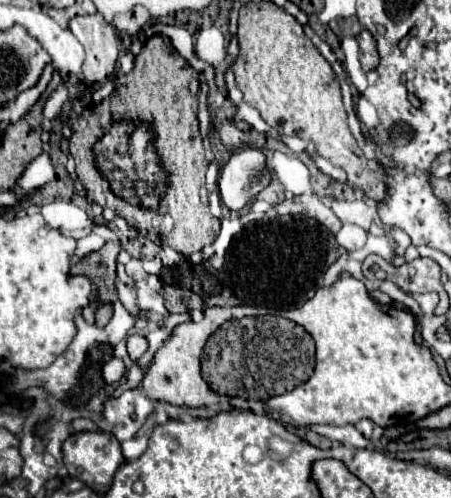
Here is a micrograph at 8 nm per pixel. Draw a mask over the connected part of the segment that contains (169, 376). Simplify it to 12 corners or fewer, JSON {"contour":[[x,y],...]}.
{"contour":[[237,305],[181,323],[141,379],[149,399],[203,407],[219,393],[199,377],[207,337],[225,321],[274,315]]}

